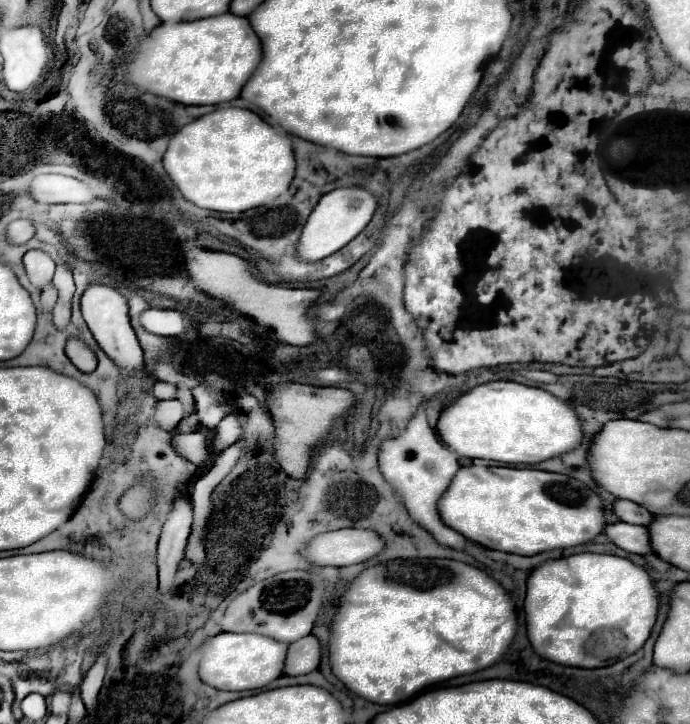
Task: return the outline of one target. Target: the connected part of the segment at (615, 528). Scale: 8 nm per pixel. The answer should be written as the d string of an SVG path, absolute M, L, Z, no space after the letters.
M617 522L617 524L609 524L605 528L607 536L623 550L633 552L633 554L653 554L651 548L651 538L645 526L635 526L635 524L625 524L625 522Z

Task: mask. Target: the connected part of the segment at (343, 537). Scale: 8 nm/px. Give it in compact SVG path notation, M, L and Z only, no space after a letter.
M345 528L315 536L305 556L317 566L351 566L375 558L385 546L385 540L373 530Z

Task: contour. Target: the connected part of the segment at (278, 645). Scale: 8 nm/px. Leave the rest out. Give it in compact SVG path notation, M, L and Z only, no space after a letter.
M217 634L209 638L201 652L199 676L217 690L261 690L283 676L283 656L287 644L259 634Z

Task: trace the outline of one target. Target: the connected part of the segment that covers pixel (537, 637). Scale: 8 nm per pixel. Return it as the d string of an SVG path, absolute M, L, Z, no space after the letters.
M573 554L539 564L527 580L527 634L533 650L557 664L601 668L635 654L651 636L659 594L641 566L611 554Z

